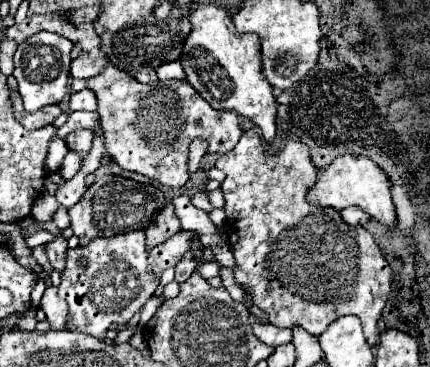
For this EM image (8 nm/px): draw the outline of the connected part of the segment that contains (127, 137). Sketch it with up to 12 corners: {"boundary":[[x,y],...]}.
{"boundary":[[89,78],[109,156],[171,188],[189,146],[235,148],[237,112],[187,80]]}

